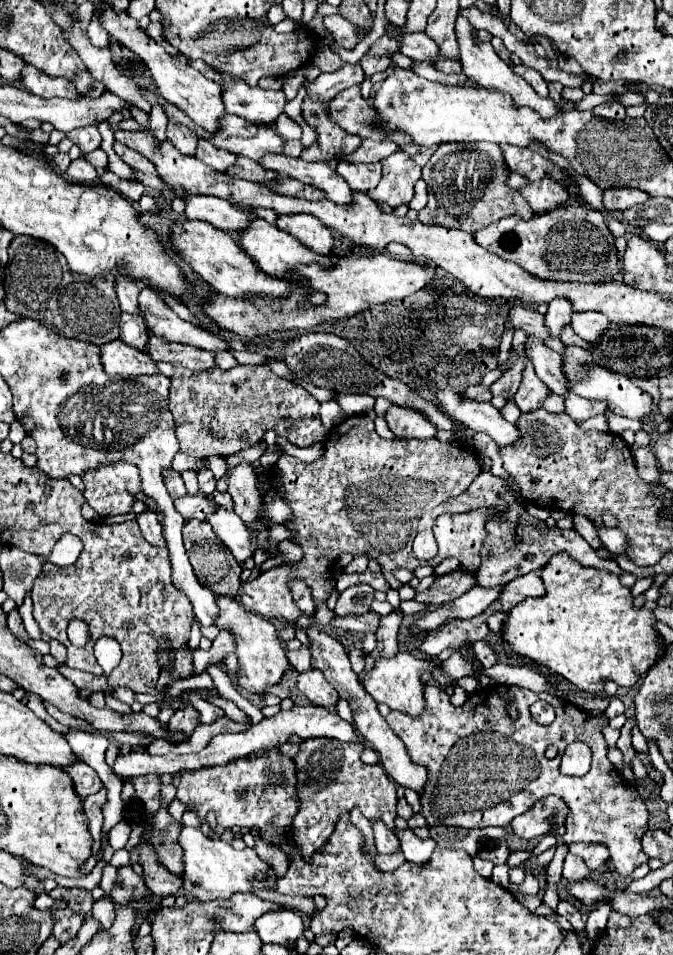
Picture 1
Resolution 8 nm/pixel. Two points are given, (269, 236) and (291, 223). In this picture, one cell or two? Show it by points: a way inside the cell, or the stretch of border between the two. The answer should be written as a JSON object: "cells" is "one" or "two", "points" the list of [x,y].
{"cells":"two","points":[[275,226],[280,231],[287,232],[288,235],[299,240],[305,248],[308,248],[308,251],[315,252],[316,255],[330,255]]}

